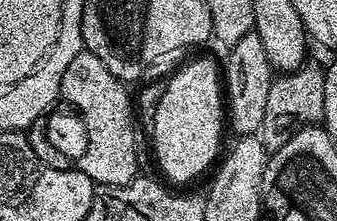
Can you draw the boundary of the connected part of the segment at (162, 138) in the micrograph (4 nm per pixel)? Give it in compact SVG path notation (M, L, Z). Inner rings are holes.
M210 60L188 61L167 82L154 108L152 156L157 166L159 164L162 167L163 174L167 176L165 179L186 184L196 179L201 172L209 173L219 159L222 124L224 128L224 84L220 79L219 65L217 68Z

